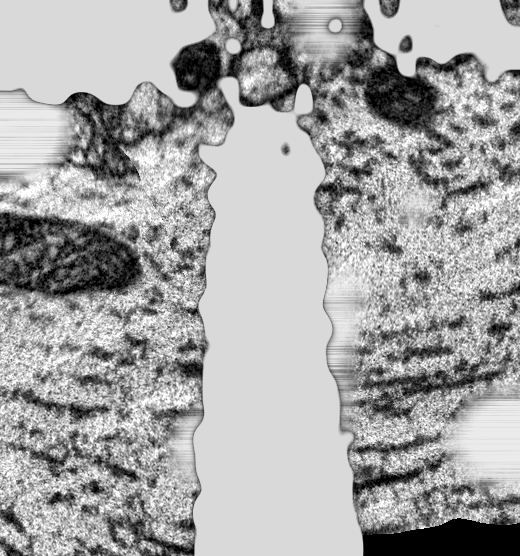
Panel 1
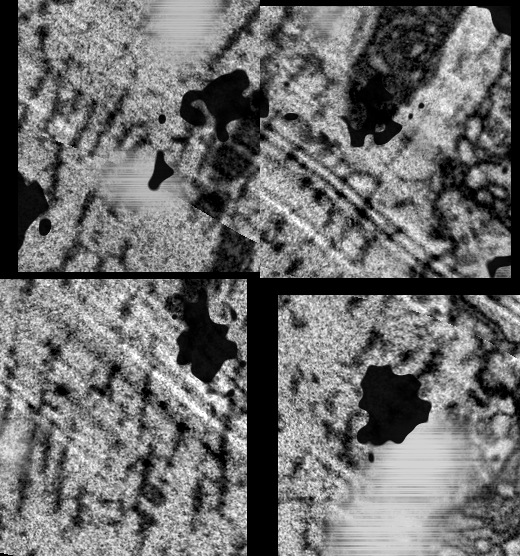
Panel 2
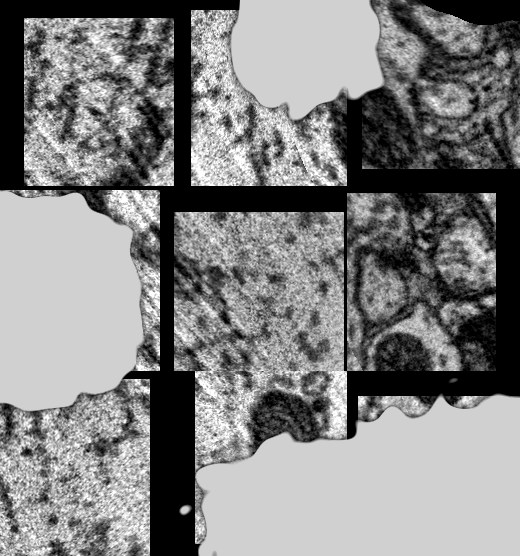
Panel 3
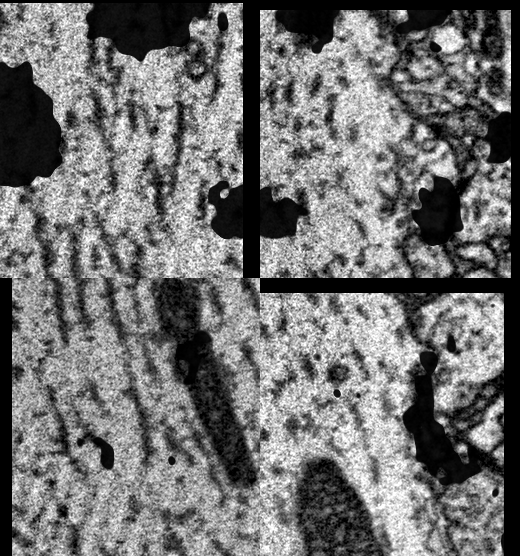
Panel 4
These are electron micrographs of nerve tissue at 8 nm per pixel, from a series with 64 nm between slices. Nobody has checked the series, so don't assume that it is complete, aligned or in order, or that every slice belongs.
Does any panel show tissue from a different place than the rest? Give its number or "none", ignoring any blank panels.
none

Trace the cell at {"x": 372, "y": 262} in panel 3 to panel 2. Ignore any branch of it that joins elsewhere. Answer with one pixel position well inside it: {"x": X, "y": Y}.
{"x": 506, "y": 368}

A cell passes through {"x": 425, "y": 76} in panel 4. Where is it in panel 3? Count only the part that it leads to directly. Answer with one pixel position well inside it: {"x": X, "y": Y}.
{"x": 451, "y": 100}

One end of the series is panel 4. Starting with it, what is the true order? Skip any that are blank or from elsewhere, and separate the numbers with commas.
4, 2, 1, 3

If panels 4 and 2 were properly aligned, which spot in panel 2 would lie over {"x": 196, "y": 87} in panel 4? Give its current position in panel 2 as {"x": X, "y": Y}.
{"x": 221, "y": 468}

